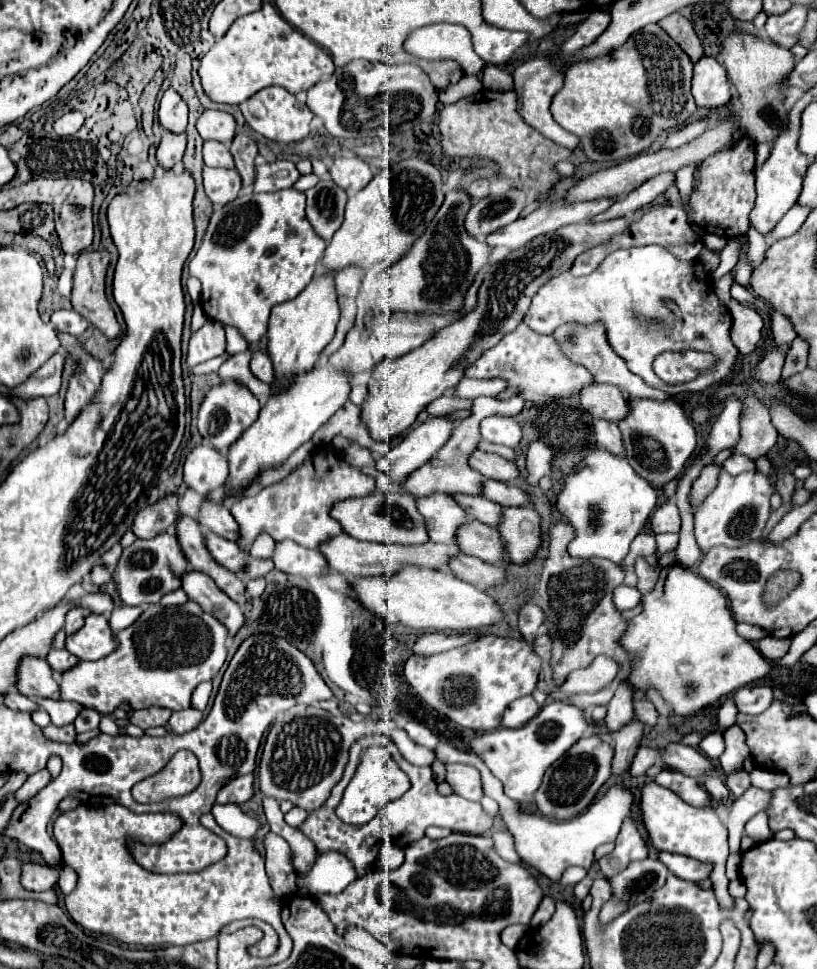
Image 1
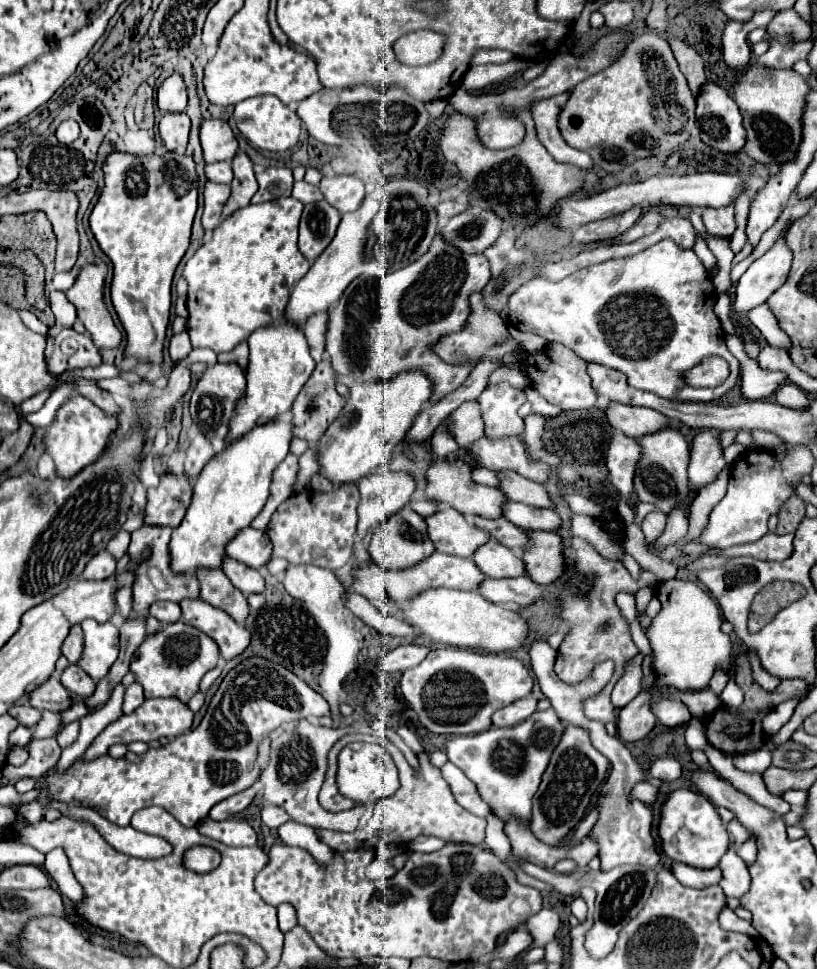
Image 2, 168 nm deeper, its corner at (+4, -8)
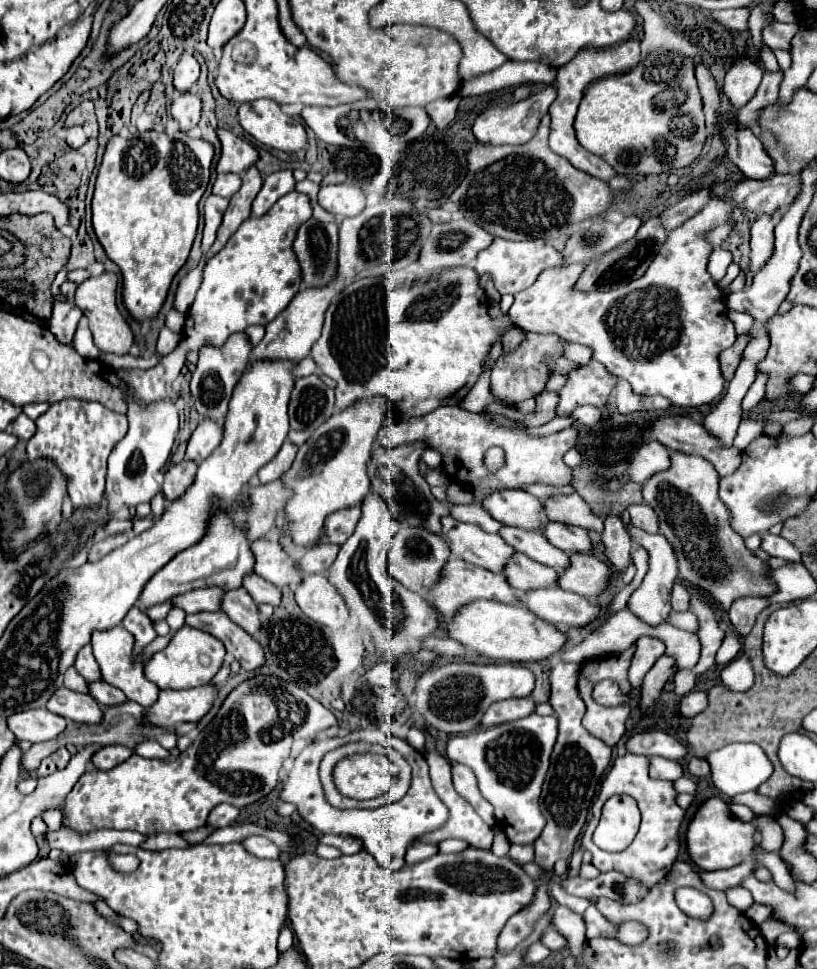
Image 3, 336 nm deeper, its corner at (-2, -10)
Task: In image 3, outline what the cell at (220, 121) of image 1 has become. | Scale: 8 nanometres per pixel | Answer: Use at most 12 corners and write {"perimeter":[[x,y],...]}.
{"perimeter":[[218,129],[218,173],[242,173],[258,151],[228,129]]}

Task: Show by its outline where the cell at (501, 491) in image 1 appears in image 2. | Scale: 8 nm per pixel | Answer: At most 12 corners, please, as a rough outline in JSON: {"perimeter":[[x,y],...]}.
{"perimeter":[[512,501],[504,517],[526,531],[558,531],[562,519],[552,509]]}

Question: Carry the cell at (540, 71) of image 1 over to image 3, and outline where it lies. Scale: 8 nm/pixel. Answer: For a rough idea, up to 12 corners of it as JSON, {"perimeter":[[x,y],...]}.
{"perimeter":[[640,39],[582,49],[558,68],[550,149],[602,181],[614,169],[574,135],[588,83],[630,71]]}

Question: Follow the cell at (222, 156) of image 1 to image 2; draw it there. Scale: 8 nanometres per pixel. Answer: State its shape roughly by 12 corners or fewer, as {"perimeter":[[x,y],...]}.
{"perimeter":[[226,161],[206,165],[208,181],[230,183],[232,167]]}

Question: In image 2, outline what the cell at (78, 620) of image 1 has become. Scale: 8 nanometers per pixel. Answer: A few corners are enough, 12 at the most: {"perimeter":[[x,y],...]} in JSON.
{"perimeter":[[80,625],[72,627],[62,653],[72,665],[82,657],[84,637]]}

